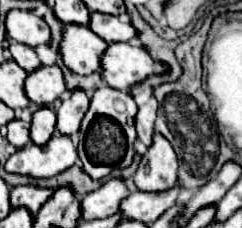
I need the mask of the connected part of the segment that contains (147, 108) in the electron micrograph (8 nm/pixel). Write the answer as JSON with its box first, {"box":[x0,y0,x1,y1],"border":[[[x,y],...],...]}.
{"box":[136,97,158,147],"border":[[[150,97],[150,103],[142,105],[142,107],[138,109],[138,115],[136,115],[136,131],[138,131],[138,137],[144,141],[146,147],[152,143],[156,109],[158,109],[158,101],[156,101],[154,97]]]}

